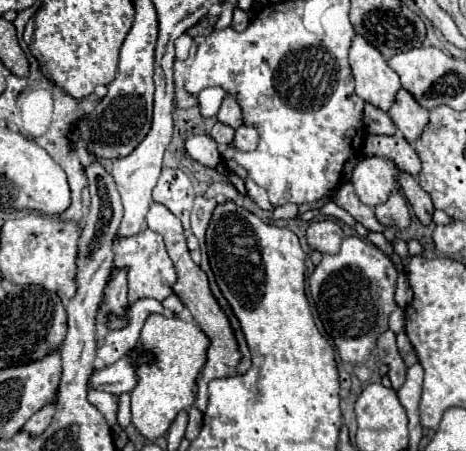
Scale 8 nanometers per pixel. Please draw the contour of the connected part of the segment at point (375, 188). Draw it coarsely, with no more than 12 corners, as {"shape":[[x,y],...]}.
{"shape":[[363,158],[351,176],[367,206],[387,202],[395,190],[395,166]]}

